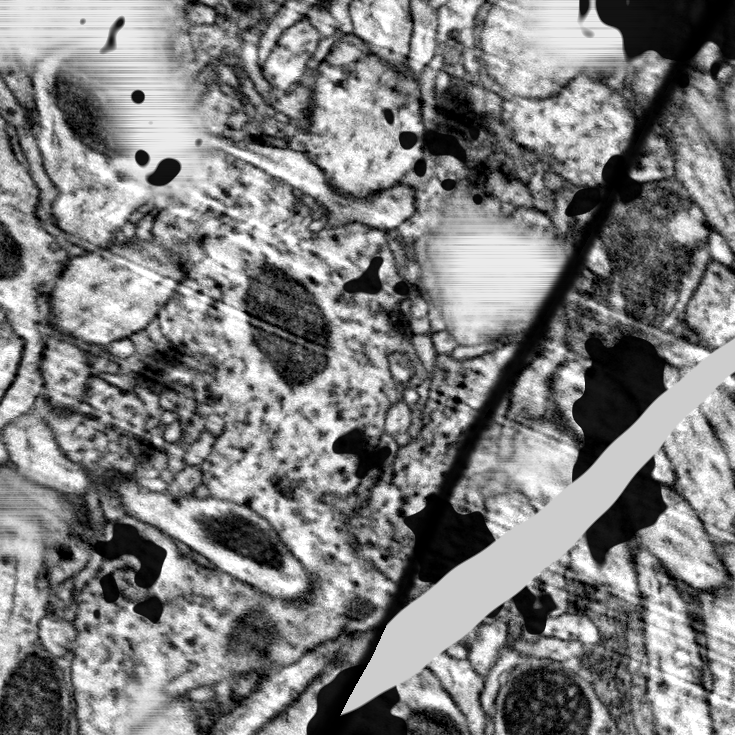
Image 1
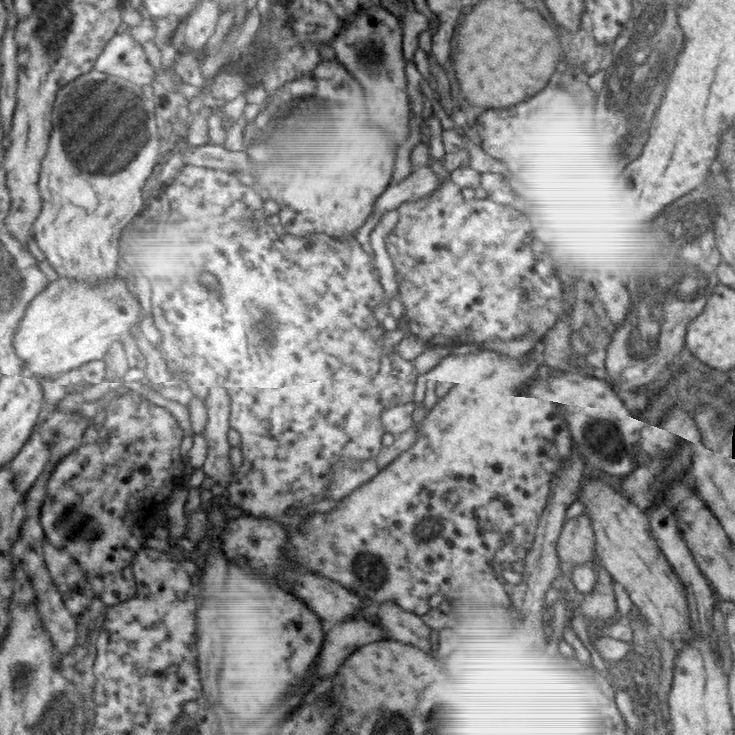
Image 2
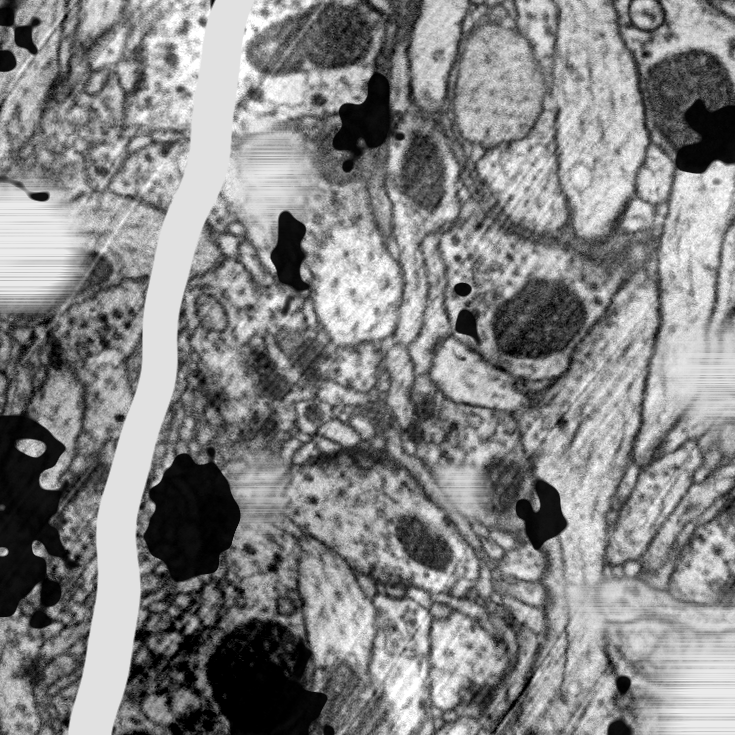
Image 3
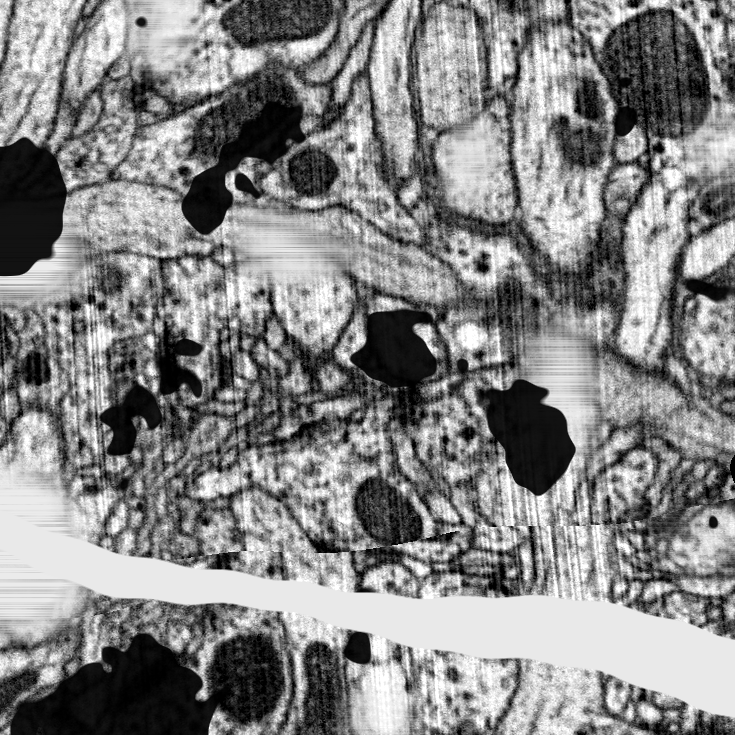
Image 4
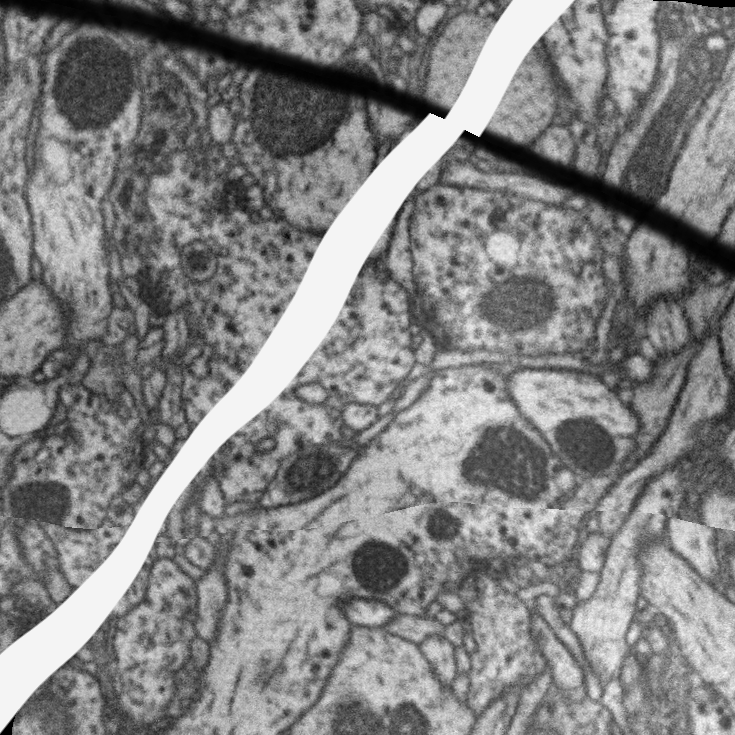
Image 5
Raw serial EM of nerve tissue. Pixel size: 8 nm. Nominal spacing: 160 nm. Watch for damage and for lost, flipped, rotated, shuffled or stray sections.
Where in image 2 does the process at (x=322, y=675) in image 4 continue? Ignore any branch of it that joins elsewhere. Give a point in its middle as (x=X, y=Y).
(x=405, y=732)

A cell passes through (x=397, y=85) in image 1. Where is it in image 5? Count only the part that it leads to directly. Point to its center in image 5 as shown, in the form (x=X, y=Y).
(x=304, y=128)

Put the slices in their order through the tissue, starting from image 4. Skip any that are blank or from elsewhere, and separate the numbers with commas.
4, 3, 5, 2, 1

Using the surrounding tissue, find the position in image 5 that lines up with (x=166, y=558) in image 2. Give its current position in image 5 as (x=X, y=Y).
(x=178, y=562)

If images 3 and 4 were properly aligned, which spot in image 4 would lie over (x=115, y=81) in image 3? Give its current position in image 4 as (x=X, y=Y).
(x=127, y=75)

